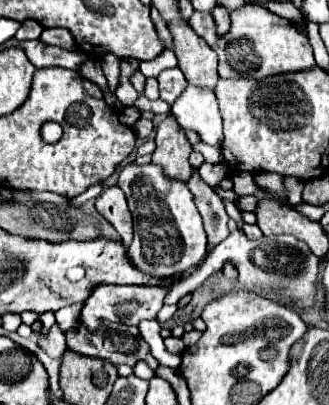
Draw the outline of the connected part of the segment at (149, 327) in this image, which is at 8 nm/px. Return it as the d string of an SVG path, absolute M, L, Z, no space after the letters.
M141 321L139 323L139 331L141 331L141 337L145 339L145 343L151 347L151 353L159 361L160 365L165 367L173 367L177 369L179 363L181 363L181 357L179 355L171 355L165 345L163 345L163 337L159 335L161 327L157 321Z

